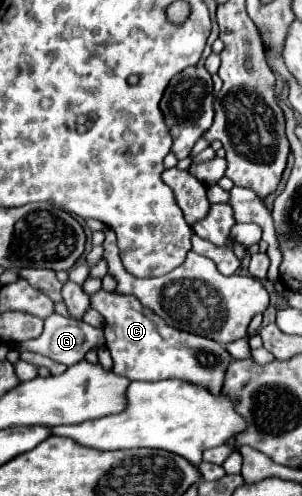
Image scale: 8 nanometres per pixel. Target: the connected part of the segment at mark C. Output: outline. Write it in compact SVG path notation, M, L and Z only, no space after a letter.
M97 290L89 296L91 308L105 318L105 346L113 358L113 372L129 380L163 380L179 378L195 386L203 386L211 394L219 396L223 390L223 378L231 364L227 348L215 340L187 334L167 326L153 310L147 310L135 296L119 294L117 290Z

